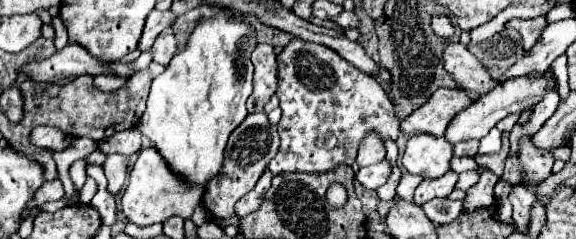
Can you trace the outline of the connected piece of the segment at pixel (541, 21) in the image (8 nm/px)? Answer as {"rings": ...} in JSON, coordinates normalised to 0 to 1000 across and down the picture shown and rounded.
{"rings":[[[934,67],[925,79],[891,75],[880,92],[877,117],[892,117],[899,126],[906,151],[910,205],[917,213],[936,163],[948,109],[948,67]]]}

